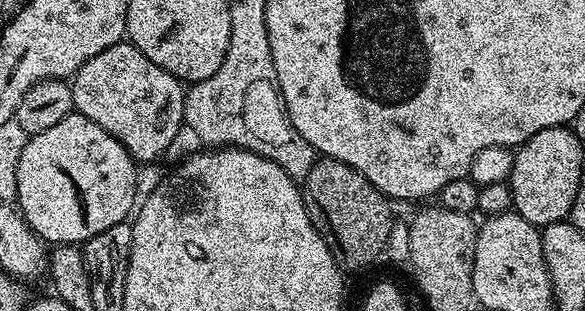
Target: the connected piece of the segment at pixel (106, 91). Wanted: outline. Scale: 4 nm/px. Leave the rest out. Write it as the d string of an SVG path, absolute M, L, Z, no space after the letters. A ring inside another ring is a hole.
M122 42L95 54L71 78L73 107L99 122L133 155L134 161L157 160L183 132L185 88L182 81L155 66L135 45Z

